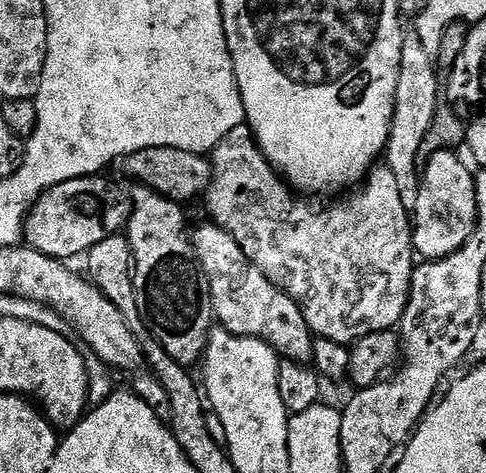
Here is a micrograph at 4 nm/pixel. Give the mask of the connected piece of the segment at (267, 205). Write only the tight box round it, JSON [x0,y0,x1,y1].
[206,124,414,346]

